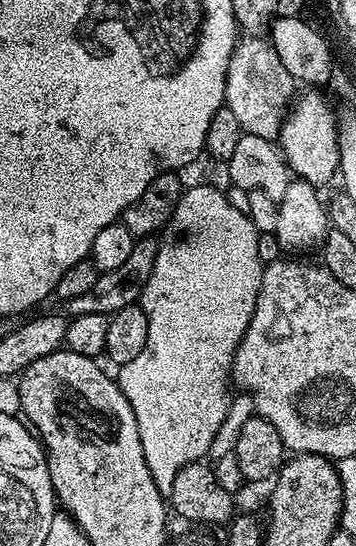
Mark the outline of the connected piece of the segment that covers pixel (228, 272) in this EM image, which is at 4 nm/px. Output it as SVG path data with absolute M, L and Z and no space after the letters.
M194 185L191 189L189 186L183 192L172 219L167 223L164 232L161 234L156 263L152 267L152 275L148 275L148 283L144 287L140 298L140 306L148 319L147 343L145 343L144 349L140 351L140 355L132 359L131 362L120 366L117 370L118 373L116 373L116 380L119 389L128 399L128 403L136 415L136 423L140 431L146 462L152 471L152 479L158 485L158 490L164 495L169 494L172 479L176 479L180 469L183 469L189 461L203 460L209 454L212 439L216 437L216 430L220 427L220 423L224 423L224 415L228 415L228 407L232 396L230 365L234 362L234 353L238 349L238 344L242 342L242 337L246 334L246 328L254 314L258 292L262 286L264 266L260 255L256 255L258 235L259 231L255 229L247 214L238 211L226 198L225 192L221 188L218 190L214 185Z

